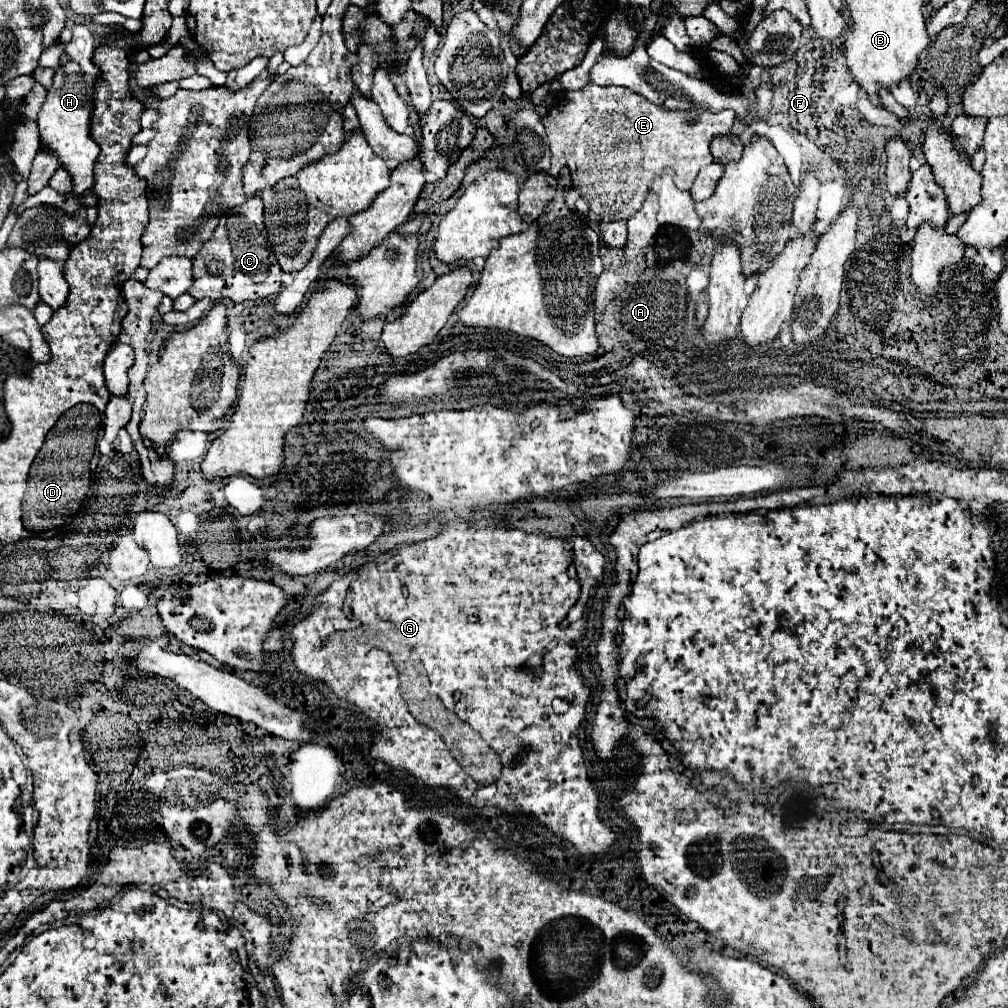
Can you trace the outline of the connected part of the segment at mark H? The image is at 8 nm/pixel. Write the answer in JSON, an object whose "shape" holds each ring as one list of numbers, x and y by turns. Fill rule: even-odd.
{"shape":[[68,62,56,70,54,84,46,94,46,102,38,114,40,148,52,152,60,168,66,168,74,182,72,194,84,196,94,184,94,160,100,154,100,146,90,138,90,116,94,110,94,78,84,74,78,62]]}

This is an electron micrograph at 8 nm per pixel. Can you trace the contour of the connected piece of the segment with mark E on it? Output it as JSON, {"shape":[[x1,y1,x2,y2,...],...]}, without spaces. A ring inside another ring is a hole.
{"shape":[[590,84,578,92,558,92,554,98,554,104,550,106,548,116,542,122,548,134,548,146,552,152,550,174,558,178,562,166,568,166,570,176,572,176,572,188,580,192,590,212,594,214,590,216,588,212,586,218,596,220,596,222,614,222,614,220,632,218,642,208,642,202,652,182,658,176,662,176,668,168,674,170,674,184,680,190,690,190,700,168,714,162,712,152,710,152,712,138,728,136,732,132,734,112,724,110,724,112,714,114,714,112,704,110,694,124,686,124,682,112,664,110,628,88]]}

